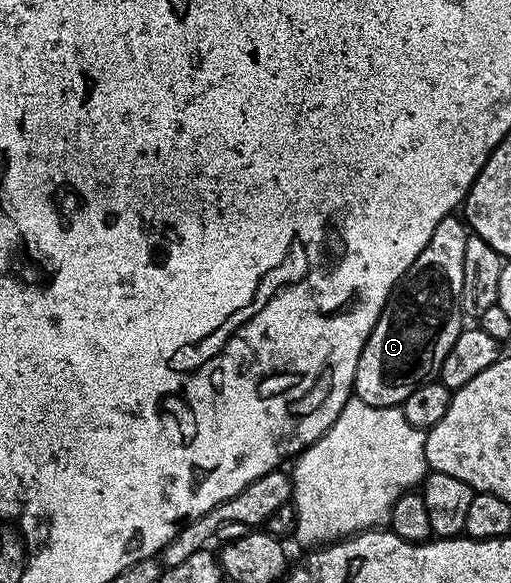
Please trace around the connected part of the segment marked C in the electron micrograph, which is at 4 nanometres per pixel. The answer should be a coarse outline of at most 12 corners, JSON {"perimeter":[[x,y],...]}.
{"perimeter":[[456,214],[389,296],[353,395],[400,407],[463,330]]}

